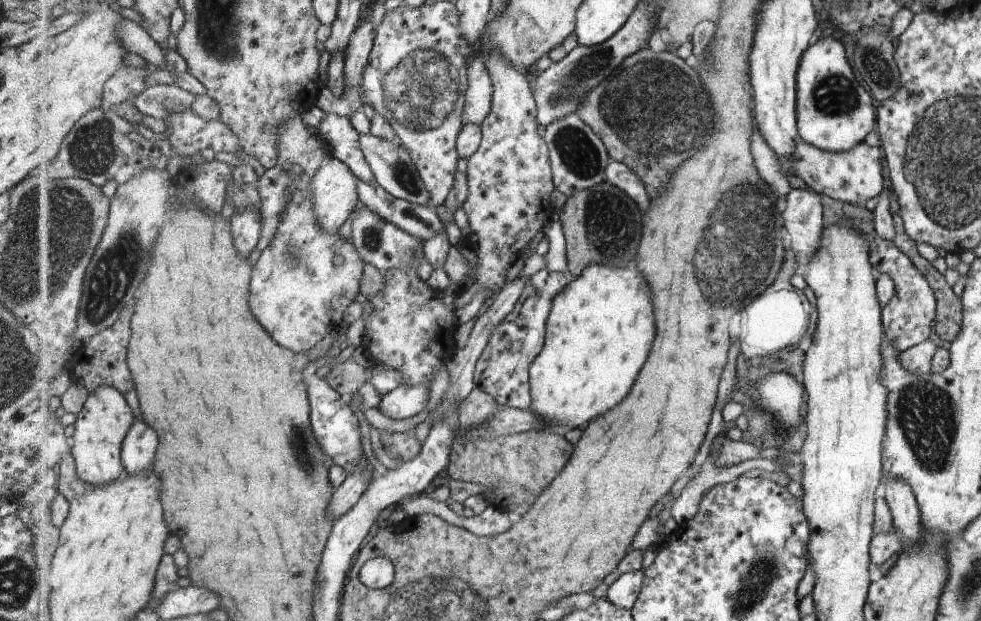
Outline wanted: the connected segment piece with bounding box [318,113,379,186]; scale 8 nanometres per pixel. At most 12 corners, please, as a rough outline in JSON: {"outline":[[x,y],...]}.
{"outline":[[325,113],[319,132],[355,174],[379,186],[349,117]]}

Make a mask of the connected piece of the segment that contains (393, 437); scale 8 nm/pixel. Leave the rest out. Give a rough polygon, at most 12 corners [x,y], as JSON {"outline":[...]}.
{"outline":[[415,427],[380,431],[380,446],[399,465],[415,460],[426,439]]}

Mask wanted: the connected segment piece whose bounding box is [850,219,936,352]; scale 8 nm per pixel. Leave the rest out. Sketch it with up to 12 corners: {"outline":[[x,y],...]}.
{"outline":[[851,221],[883,254],[894,284],[882,306],[887,342],[897,352],[922,343],[936,311],[933,292],[913,262],[877,234]]}

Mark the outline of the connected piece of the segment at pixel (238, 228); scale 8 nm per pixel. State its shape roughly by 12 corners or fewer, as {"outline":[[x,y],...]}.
{"outline":[[261,211],[235,212],[231,217],[235,246],[243,256],[255,250]]}

